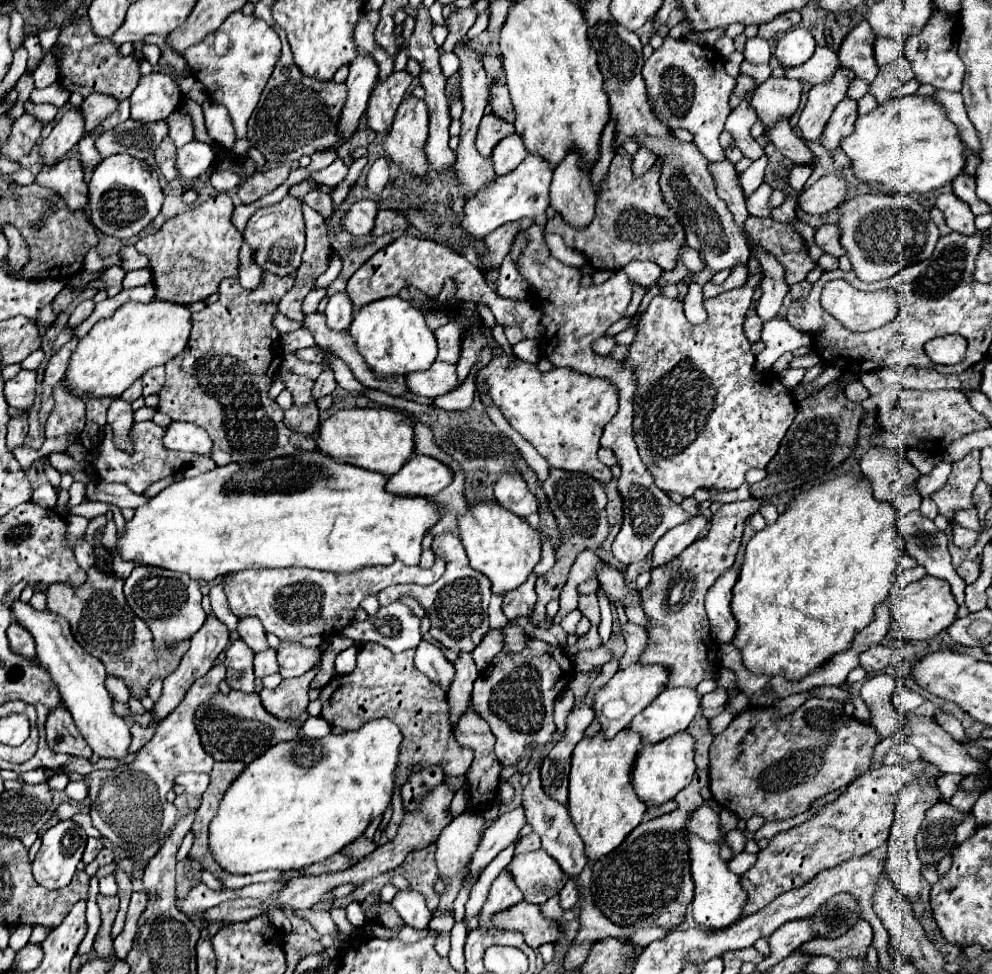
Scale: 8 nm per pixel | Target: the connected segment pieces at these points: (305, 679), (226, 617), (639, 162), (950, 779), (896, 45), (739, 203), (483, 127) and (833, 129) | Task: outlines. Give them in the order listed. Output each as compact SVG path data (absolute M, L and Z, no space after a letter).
M321 658L316 667L306 672L300 677L283 679L280 686L276 688L262 688L260 692L260 700L264 704L264 708L274 714L276 718L288 720L288 718L298 718L298 720L306 720L310 699L308 696L310 682L320 670Z
M224 580L210 588L210 602L212 602L212 610L220 618L220 622L224 622L230 632L236 632L238 618L228 608L228 600L226 600L226 592L224 592Z
M644 146L639 147L638 154L634 156L634 162L632 162L634 176L642 176L642 172L646 172L646 168L652 164L654 164L654 154L644 150Z
M944 774L940 778L940 792L942 792L942 798L944 802L948 802L956 790L956 784L962 782L962 776L956 776L956 774Z
M876 38L874 42L874 56L878 66L886 66L888 62L898 58L898 52L902 52L902 44L892 38Z
M724 160L724 162L716 162L710 164L710 172L716 180L716 188L718 188L718 196L728 204L730 212L734 214L736 224L742 228L748 210L746 210L746 200L744 200L744 192L738 184L738 174L734 170L734 164Z
M484 116L482 122L480 122L480 128L478 128L478 136L476 136L476 150L484 156L484 158L490 158L494 146L506 138L508 134L514 132L514 124L506 122L506 120L500 120L498 116Z
M844 98L836 110L832 112L826 128L824 128L824 138L822 144L828 150L840 150L840 144L846 136L850 136L854 132L854 122L858 118L858 106L856 100L852 98Z

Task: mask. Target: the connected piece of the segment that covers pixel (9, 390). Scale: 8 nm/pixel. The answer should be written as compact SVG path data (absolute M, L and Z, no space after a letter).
M20 370L20 374L6 382L4 396L10 406L30 410L36 398L36 372Z

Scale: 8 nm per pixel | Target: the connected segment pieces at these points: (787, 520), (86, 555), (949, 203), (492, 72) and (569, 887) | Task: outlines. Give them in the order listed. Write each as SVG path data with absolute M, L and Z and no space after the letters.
M846 472L846 474L838 474L834 480L824 482L822 486L812 486L808 490L800 490L786 504L786 510L778 516L778 520L774 524L770 524L764 530L756 532L752 536L752 540L748 542L748 546L746 546L742 570L740 570L738 582L734 586L734 598L732 598L732 612L734 612L736 620L738 620L738 632L736 632L734 644L742 652L744 666L748 670L756 672L756 674L764 672L764 674L776 676L776 674L784 672L786 678L796 680L796 678L802 678L804 674L812 672L814 668L822 666L832 654L848 648L852 638L874 620L876 604L882 604L888 598L888 592L890 592L890 588L894 586L894 582L896 582L896 578L900 574L898 566L900 566L900 558L904 556L904 540L900 538L896 520L898 520L896 508L892 508L892 504L880 502L880 500L876 500L872 496L870 482L868 482L866 476L862 476L860 472Z
M84 540L84 542L76 544L74 554L76 554L78 564L80 564L84 570L88 570L88 568L90 568L90 564L94 562L94 548L92 548L92 544L90 544L88 540Z
M940 194L938 200L936 200L936 208L942 210L948 228L952 228L956 232L962 232L962 234L974 234L976 232L974 214L970 212L968 204L964 204L958 196Z
M488 54L488 56L482 58L482 62L484 62L484 70L488 72L488 78L490 78L492 82L498 82L500 76L502 76L502 64L500 64L500 58Z
M568 878L568 882L564 884L564 888L560 890L560 906L564 910L570 910L574 904L578 904L580 900L580 890L574 878Z

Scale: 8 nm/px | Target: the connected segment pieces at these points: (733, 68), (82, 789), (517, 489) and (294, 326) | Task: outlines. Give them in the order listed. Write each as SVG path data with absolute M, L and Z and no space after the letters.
M734 51L726 58L725 68L730 76L736 79L740 75L740 65L744 59L743 53L739 51Z
M80 781L69 782L64 791L75 802L82 802L88 796L87 786Z
M504 474L494 488L494 496L498 500L500 506L504 506L506 510L514 512L516 516L528 518L530 514L538 512L538 500L536 496L528 490L526 482L520 476L512 476L512 474Z
M280 312L274 316L274 326L282 332L282 334L286 334L286 332L294 332L294 330L298 330L298 328L302 328L302 322L294 322L294 320L288 320L288 318L284 318Z

